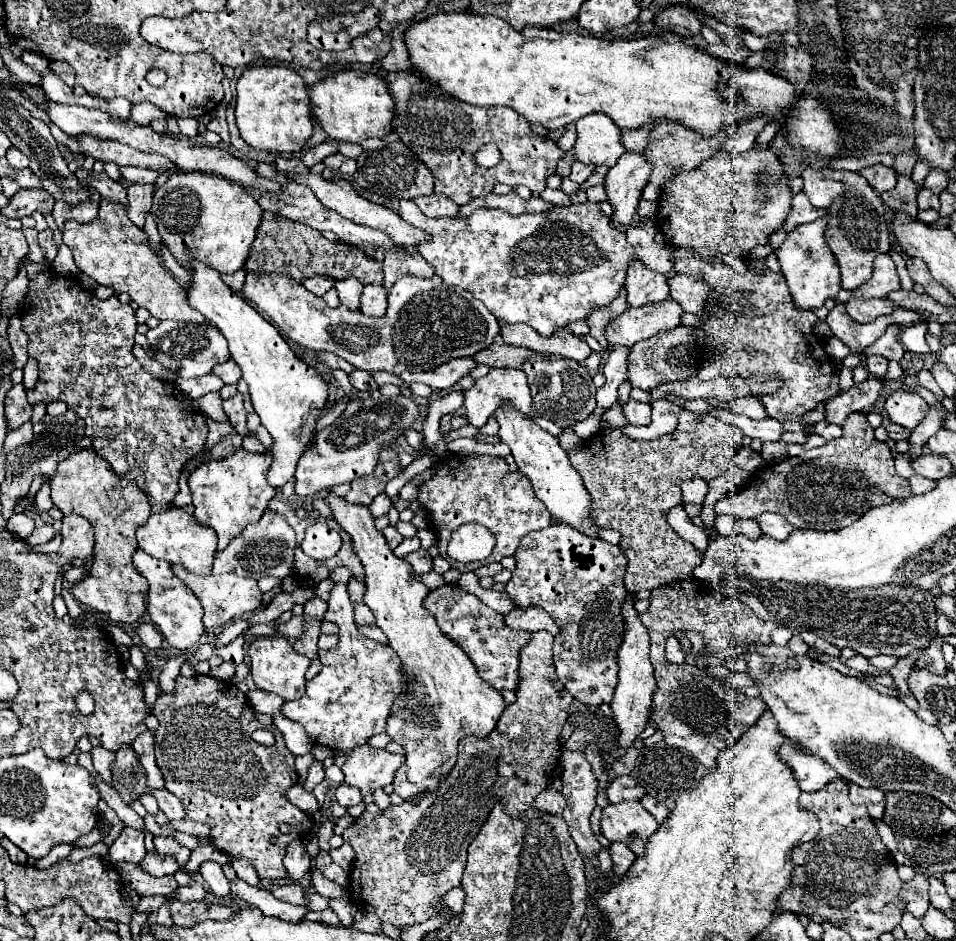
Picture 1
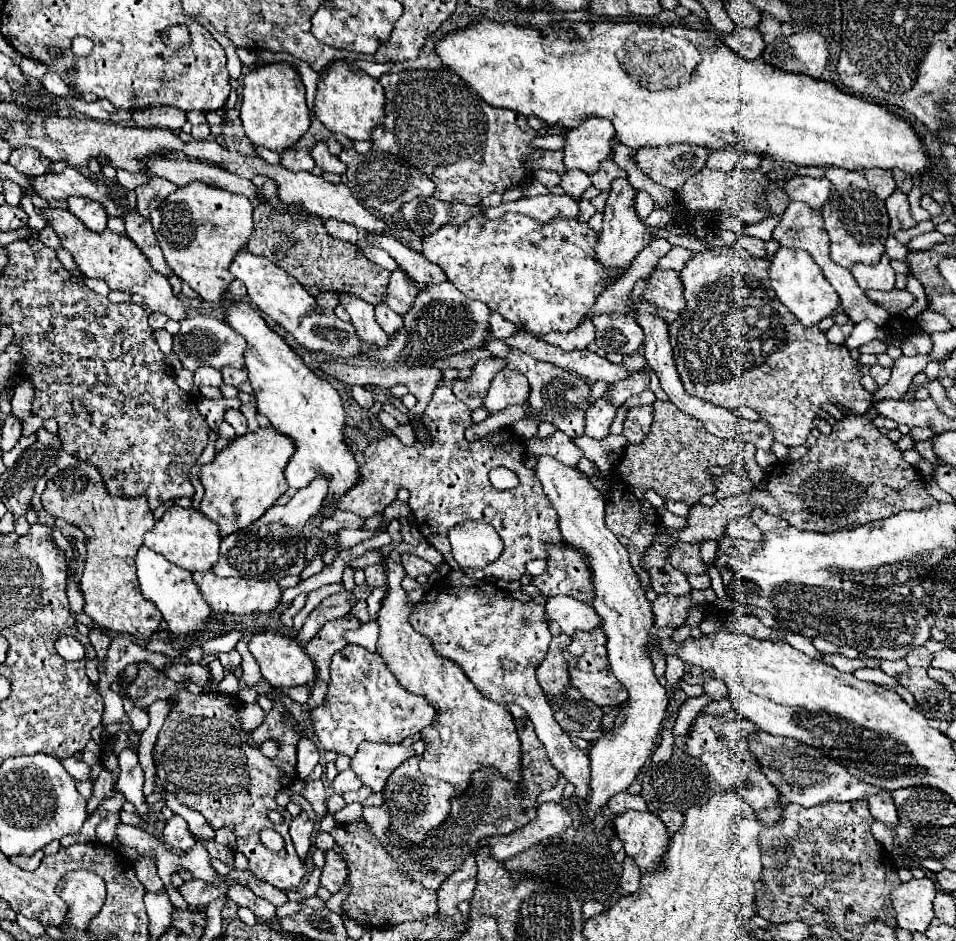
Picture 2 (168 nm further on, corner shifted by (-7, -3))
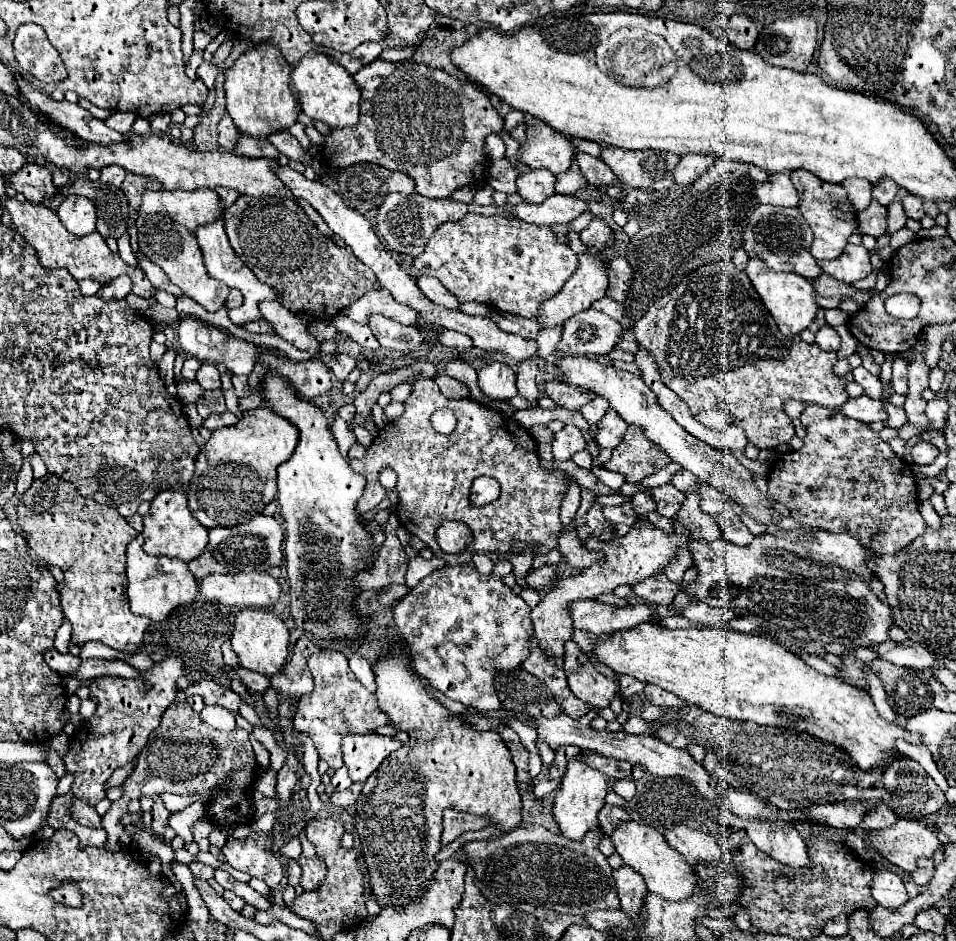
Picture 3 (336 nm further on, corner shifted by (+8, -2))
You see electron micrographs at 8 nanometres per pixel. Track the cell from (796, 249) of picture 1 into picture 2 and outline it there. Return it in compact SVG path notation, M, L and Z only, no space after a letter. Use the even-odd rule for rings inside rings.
M779 248L769 266L769 280L779 300L797 316L803 326L819 324L823 318L833 316L839 306L839 296L835 294L835 288L823 278L819 266L815 266L815 262L811 262L809 254L803 250Z

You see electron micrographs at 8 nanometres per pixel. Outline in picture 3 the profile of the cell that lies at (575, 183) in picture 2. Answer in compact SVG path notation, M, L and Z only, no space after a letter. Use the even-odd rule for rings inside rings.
M538 169L538 171L522 173L516 183L518 183L518 193L522 195L524 201L542 203L542 201L546 201L546 197L550 197L554 193L556 177L552 173L548 173L546 169Z

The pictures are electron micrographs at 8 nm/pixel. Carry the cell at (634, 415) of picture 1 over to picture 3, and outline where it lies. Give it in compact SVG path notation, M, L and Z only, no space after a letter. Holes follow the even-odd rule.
M608 409L606 415L604 415L604 419L598 423L598 435L596 435L596 441L598 441L600 447L614 449L614 447L622 441L626 429L628 429L626 421L620 419L618 413L616 413L614 409Z

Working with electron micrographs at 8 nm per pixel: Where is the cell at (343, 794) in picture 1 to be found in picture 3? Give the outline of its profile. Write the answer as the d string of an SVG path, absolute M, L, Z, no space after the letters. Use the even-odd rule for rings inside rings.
M354 783L354 785L348 787L346 791L334 791L334 793L330 795L330 801L332 801L334 805L346 809L348 805L352 805L352 803L358 799L360 791L362 791L362 783Z

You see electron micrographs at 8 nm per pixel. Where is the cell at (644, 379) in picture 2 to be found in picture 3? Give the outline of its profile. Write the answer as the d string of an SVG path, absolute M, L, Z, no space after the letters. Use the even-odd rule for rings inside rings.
M548 381L544 385L546 389L546 395L552 397L560 407L564 409L572 409L572 411L580 411L586 403L590 403L596 395L592 391L586 391L586 389L576 389L568 383L556 383L556 381Z

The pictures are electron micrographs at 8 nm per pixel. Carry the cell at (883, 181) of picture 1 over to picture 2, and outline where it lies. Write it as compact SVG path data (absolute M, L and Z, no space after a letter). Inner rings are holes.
M871 168L865 172L865 178L871 186L871 190L875 192L877 198L885 200L893 194L895 190L895 178L891 174L891 170L883 170L883 168Z

